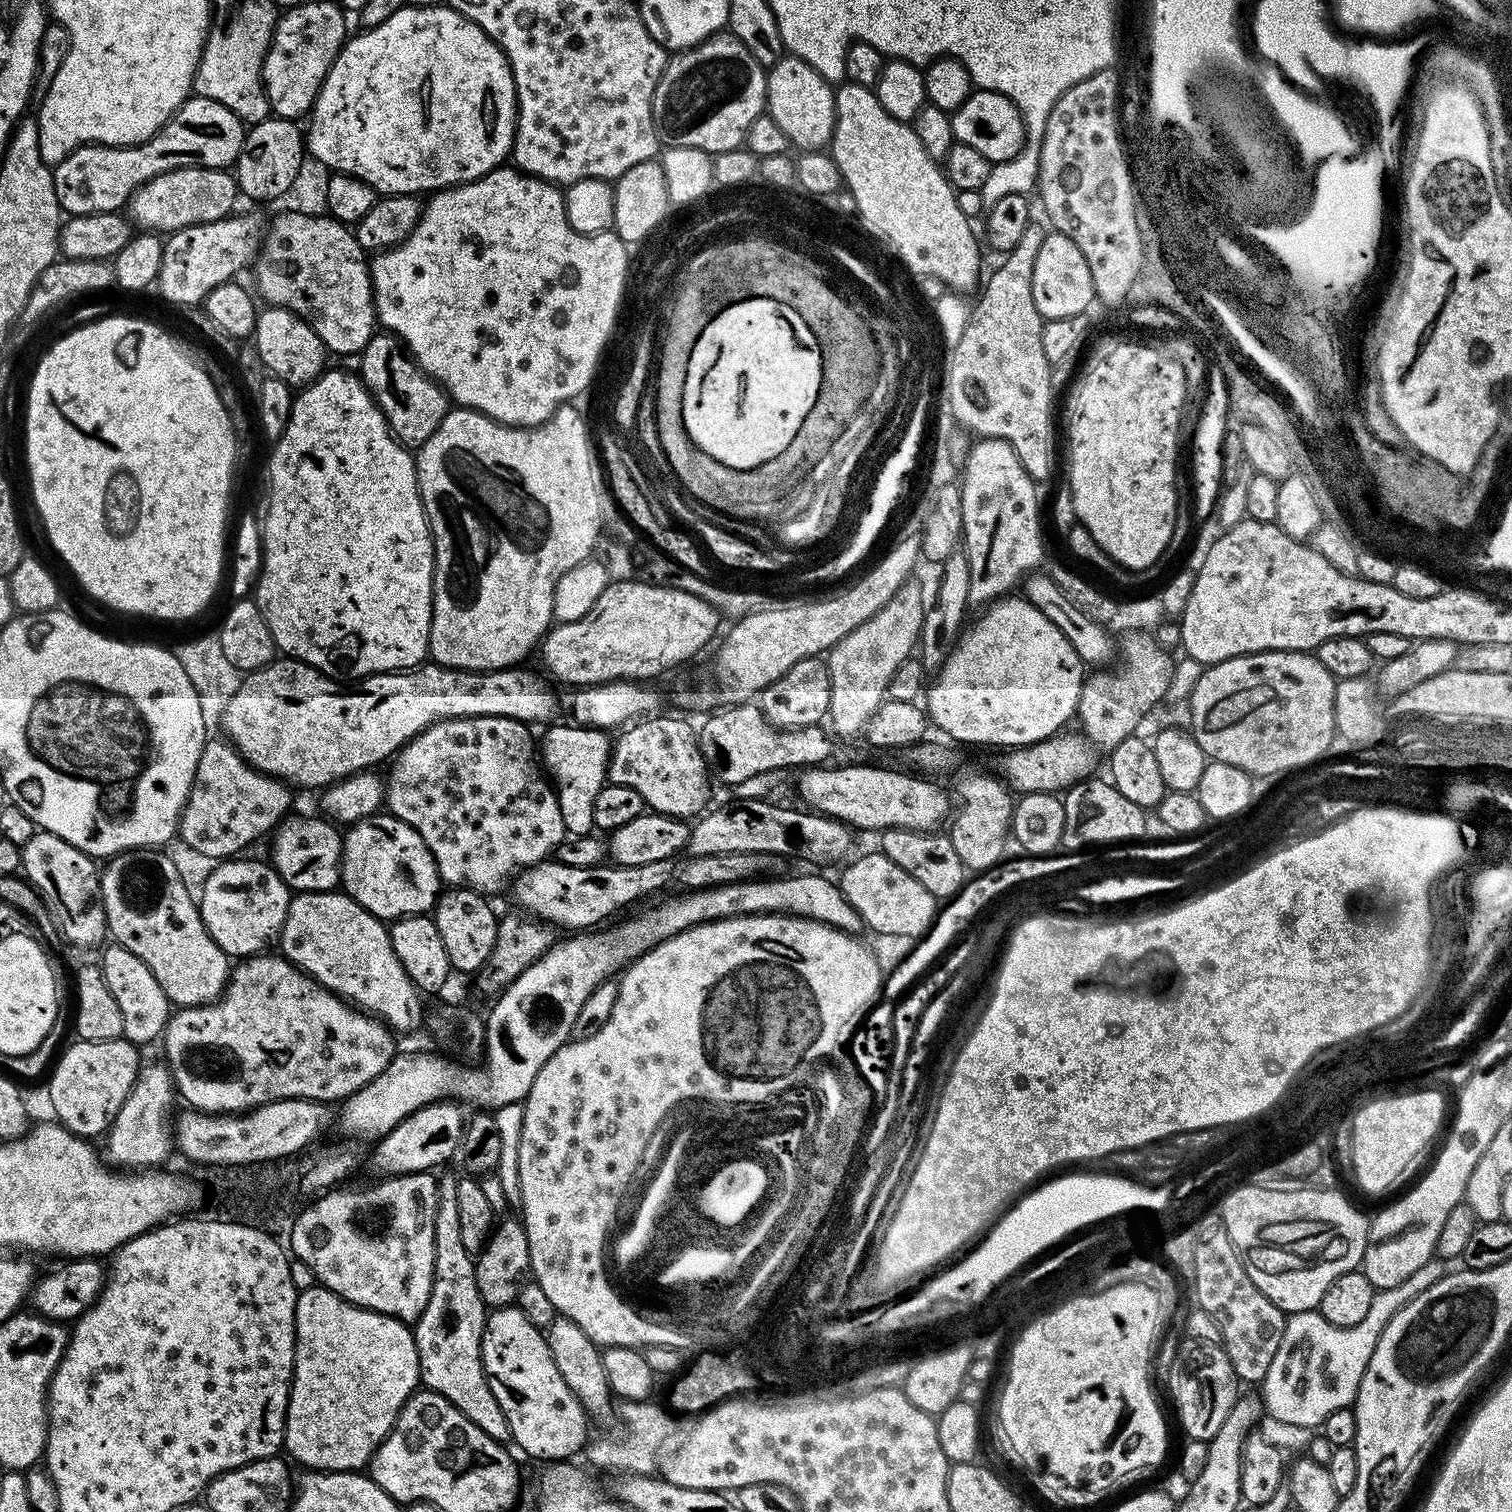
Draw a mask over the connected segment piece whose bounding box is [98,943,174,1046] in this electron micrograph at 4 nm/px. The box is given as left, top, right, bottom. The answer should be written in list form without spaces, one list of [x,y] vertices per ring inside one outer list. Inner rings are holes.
[[[113,943],[111,947],[103,949],[105,952],[98,959],[98,967],[102,978],[106,978],[106,986],[110,986],[110,994],[114,994],[114,1002],[118,1002],[118,1010],[122,1010],[123,1039],[137,1046],[145,1046],[151,1040],[159,1041],[174,1011],[166,998],[166,990],[162,990],[158,978],[154,978],[154,970],[150,970],[138,954],[130,954],[126,946],[118,943]]]

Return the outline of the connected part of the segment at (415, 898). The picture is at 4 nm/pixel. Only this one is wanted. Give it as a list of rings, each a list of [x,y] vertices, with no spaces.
[[[391,814],[367,816],[356,821],[343,833],[344,849],[340,855],[340,882],[343,891],[357,900],[371,916],[391,922],[402,916],[419,916],[435,909],[436,897],[442,891],[442,881],[434,858],[413,828],[406,826],[398,817]]]

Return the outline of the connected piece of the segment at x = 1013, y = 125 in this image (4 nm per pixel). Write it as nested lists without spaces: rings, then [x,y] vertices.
[[[981,88],[974,90],[956,112],[951,113],[952,139],[957,144],[974,146],[982,158],[992,165],[1013,160],[1026,147],[1024,120],[1020,116],[1018,106],[1006,98],[1006,94],[998,94],[994,90]]]

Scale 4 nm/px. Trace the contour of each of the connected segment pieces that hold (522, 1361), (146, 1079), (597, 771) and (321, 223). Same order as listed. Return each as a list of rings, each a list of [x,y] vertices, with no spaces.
[[[520,1306],[497,1308],[485,1319],[482,1362],[490,1390],[494,1390],[494,1398],[498,1398],[498,1406],[502,1406],[502,1414],[506,1414],[510,1422],[514,1444],[526,1455],[537,1456],[540,1462],[564,1462],[575,1457],[572,1455],[588,1440],[589,1417],[570,1386],[562,1382],[562,1374],[558,1374],[558,1366],[554,1366],[554,1358],[550,1358],[547,1335],[541,1329],[540,1332],[536,1329],[535,1322]]]
[[[145,1063],[136,1085],[132,1087],[126,1102],[122,1102],[122,1110],[118,1110],[112,1127],[106,1133],[107,1159],[120,1170],[152,1170],[163,1165],[160,1163],[174,1152],[172,1107],[175,1104],[178,1104],[178,1093],[167,1063]]]
[[[555,724],[547,729],[544,744],[542,740],[542,764],[556,789],[565,833],[569,837],[587,836],[594,828],[594,798],[606,783],[610,736],[598,728]]]
[[[281,211],[280,216],[276,216],[267,225],[266,231],[262,237],[262,243],[258,248],[258,255],[254,260],[254,268],[256,264],[256,288],[255,291],[265,296],[269,305],[277,308],[285,308],[296,315],[301,316],[308,325],[318,334],[318,338],[323,342],[325,349],[329,353],[337,352],[340,356],[355,357],[360,354],[363,348],[370,342],[374,329],[377,327],[376,304],[372,300],[372,273],[370,271],[370,260],[366,255],[366,249],[356,240],[355,231],[349,225],[342,224],[338,220],[333,220],[331,216],[325,214],[323,216],[311,216],[310,214],[298,214]]]

